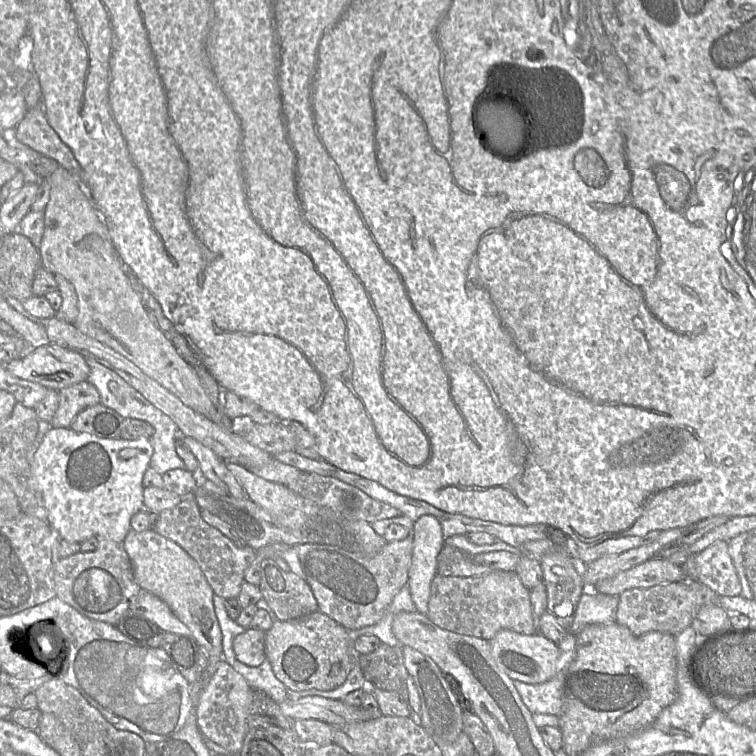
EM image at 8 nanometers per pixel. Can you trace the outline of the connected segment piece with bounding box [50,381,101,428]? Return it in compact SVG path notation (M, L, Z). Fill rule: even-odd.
M83 381L59 391L59 405L50 424L52 428L69 428L74 418L85 408L101 403L95 386Z

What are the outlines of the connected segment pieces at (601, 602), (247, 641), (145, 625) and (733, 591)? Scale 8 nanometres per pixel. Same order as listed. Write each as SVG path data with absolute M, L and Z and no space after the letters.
M595 590L582 593L574 611L569 631L576 635L589 624L616 622L619 595L606 595Z
M247 628L233 640L233 649L239 662L258 667L266 659L265 654L266 632Z
M136 613L123 616L116 628L132 641L150 648L160 648L165 633L155 623Z
M716 540L709 547L694 555L697 581L719 596L735 597L741 594L741 584L732 558L728 541Z

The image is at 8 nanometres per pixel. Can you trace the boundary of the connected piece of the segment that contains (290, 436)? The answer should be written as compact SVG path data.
M287 423L253 425L245 438L254 446L276 455L285 451L295 451L296 438Z

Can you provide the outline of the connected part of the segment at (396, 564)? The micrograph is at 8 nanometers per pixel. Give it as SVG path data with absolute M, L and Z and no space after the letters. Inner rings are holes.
M413 538L392 541L374 555L362 555L323 544L299 544L295 550L318 604L318 611L347 630L357 630L379 622L395 595L408 585Z

